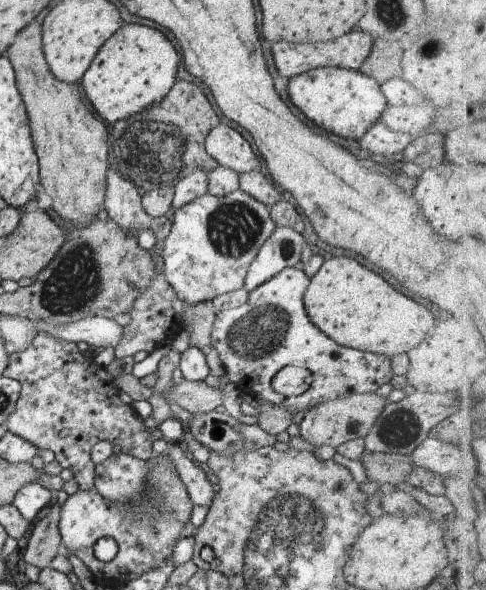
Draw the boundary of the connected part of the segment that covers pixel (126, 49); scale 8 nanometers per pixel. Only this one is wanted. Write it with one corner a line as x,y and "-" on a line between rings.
124,23
102,44
78,83
98,115
114,123
160,103
177,82
178,65
178,53
162,31
140,23

